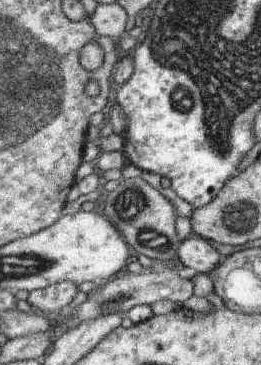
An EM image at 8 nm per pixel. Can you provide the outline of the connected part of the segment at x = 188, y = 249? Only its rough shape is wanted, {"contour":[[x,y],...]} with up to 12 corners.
{"contour":[[197,234],[182,242],[178,257],[199,274],[213,273],[225,256]]}

